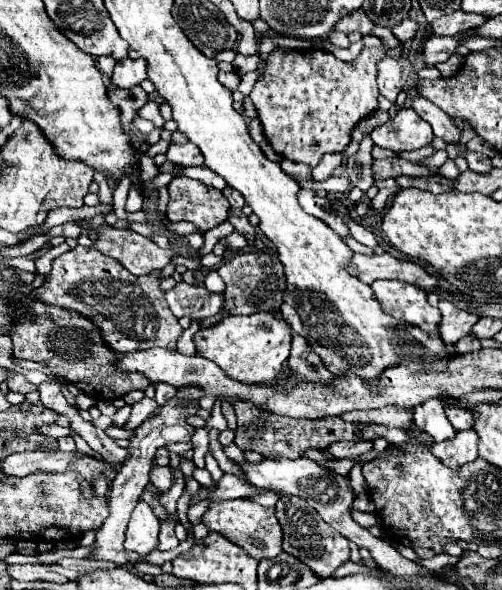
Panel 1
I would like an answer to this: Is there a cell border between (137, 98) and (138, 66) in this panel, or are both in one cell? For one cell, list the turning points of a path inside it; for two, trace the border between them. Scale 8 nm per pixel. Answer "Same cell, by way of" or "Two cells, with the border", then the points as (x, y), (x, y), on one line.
Two cells, with the border (113, 85), (117, 85), (119, 88), (124, 89), (134, 88), (135, 86), (140, 85)

